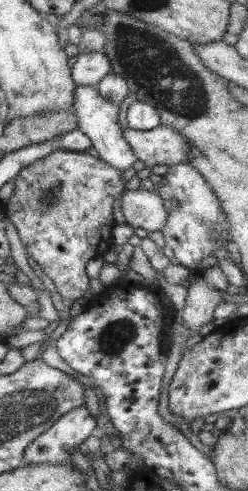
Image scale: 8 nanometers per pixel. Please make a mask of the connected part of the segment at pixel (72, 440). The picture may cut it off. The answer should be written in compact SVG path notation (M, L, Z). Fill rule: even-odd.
M85 405L59 417L25 449L25 464L68 463L71 449L89 438L97 419Z

